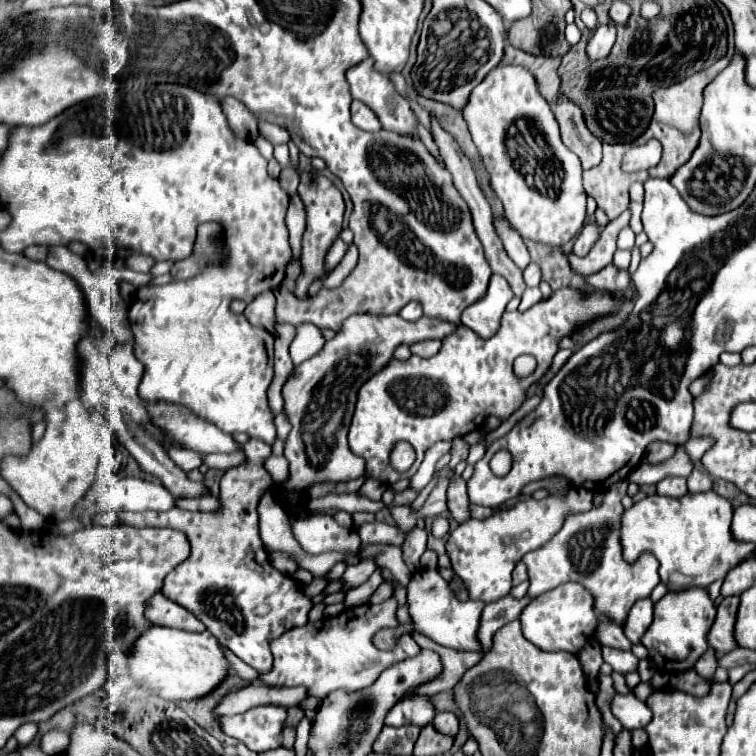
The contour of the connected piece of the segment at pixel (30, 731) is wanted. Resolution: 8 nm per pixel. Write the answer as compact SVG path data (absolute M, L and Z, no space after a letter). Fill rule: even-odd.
M24 723L24 725L18 727L18 731L14 733L14 737L16 737L18 745L28 745L36 737L36 731L38 731L38 727L34 723Z

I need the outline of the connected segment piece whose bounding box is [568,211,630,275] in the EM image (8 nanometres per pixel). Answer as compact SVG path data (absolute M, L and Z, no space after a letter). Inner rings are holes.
M624 211L620 217L616 217L614 221L610 221L602 233L600 233L600 239L594 243L594 247L590 249L588 255L584 257L578 257L573 253L568 255L569 263L572 265L572 269L580 275L592 275L596 271L600 271L602 267L606 267L608 263L612 263L612 257L614 257L614 251L616 251L616 237L618 237L618 231L622 227L626 227L630 221L630 211Z

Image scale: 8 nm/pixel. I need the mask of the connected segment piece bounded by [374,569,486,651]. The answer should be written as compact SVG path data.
M430 569L414 571L406 591L408 591L408 613L410 613L412 623L402 623L398 627L386 627L378 631L374 635L374 645L378 649L384 649L384 651L392 649L402 635L412 635L412 633L426 635L434 643L448 647L448 649L456 649L456 651L480 651L482 649L476 633L480 627L480 615L486 603L472 601L472 599L458 601L450 585L440 577L440 573L430 571Z

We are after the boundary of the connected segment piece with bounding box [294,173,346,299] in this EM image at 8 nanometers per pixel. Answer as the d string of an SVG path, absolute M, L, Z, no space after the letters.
M310 173L308 181L300 181L298 185L298 193L306 205L306 215L308 215L308 223L306 223L306 231L304 231L304 239L302 239L302 259L300 259L302 273L296 280L296 290L294 295L298 299L306 299L309 286L324 277L324 265L326 265L326 253L332 247L334 239L340 235L342 231L342 217L344 217L344 199L342 193L332 185L332 181L320 173Z

